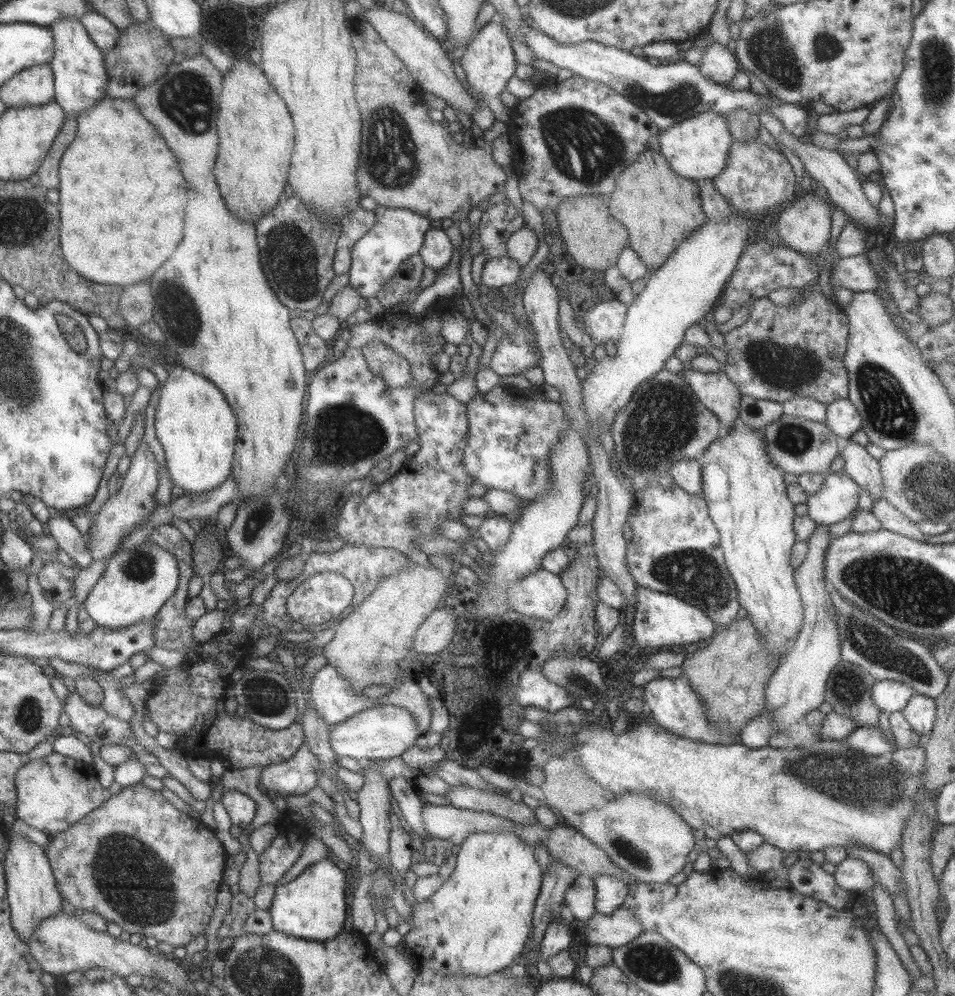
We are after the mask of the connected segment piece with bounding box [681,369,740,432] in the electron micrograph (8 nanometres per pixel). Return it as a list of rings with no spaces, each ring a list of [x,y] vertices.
[[[684,369],[681,374],[697,400],[716,416],[722,432],[731,430],[738,423],[740,392],[722,370],[703,373]]]

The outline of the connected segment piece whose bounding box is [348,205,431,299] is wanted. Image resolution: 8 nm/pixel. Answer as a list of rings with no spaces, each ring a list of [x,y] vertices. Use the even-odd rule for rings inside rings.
[[[378,205],[373,212],[376,218],[373,227],[351,246],[350,252],[348,284],[362,299],[375,297],[381,287],[385,287],[385,283],[393,277],[393,272],[397,271],[399,264],[405,258],[420,252],[423,236],[430,228],[431,221],[428,217],[401,208],[385,208]]]

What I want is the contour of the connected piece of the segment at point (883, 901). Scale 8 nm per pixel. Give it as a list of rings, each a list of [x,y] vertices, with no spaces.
[[[874,884],[872,889],[873,902],[875,902],[875,920],[878,924],[878,929],[883,933],[891,948],[902,962],[903,968],[909,973],[909,976],[916,980],[921,975],[921,970],[915,960],[909,953],[909,947],[901,936],[897,924],[899,921],[895,918],[893,911],[892,897],[887,894],[880,886]]]

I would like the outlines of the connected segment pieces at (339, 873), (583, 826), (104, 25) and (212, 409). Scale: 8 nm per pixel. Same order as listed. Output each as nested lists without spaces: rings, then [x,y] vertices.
[[[328,858],[306,866],[296,877],[288,876],[277,885],[268,908],[272,928],[285,935],[322,942],[332,939],[345,920],[345,873],[343,866]]]
[[[617,795],[607,805],[590,808],[579,815],[564,812],[560,818],[584,834],[589,842],[594,842],[599,850],[605,852],[608,860],[638,882],[667,882],[688,862],[689,852],[696,849],[695,838],[687,823],[666,804],[649,795]]]
[[[90,9],[79,21],[87,32],[89,39],[102,53],[109,52],[115,48],[119,39],[119,31],[107,18]]]
[[[175,366],[168,372],[164,385],[160,387],[158,404],[154,412],[154,430],[162,446],[167,472],[172,484],[187,494],[209,492],[228,478],[232,469],[234,444],[236,439],[236,420],[231,407],[215,384],[207,381],[183,366]]]

